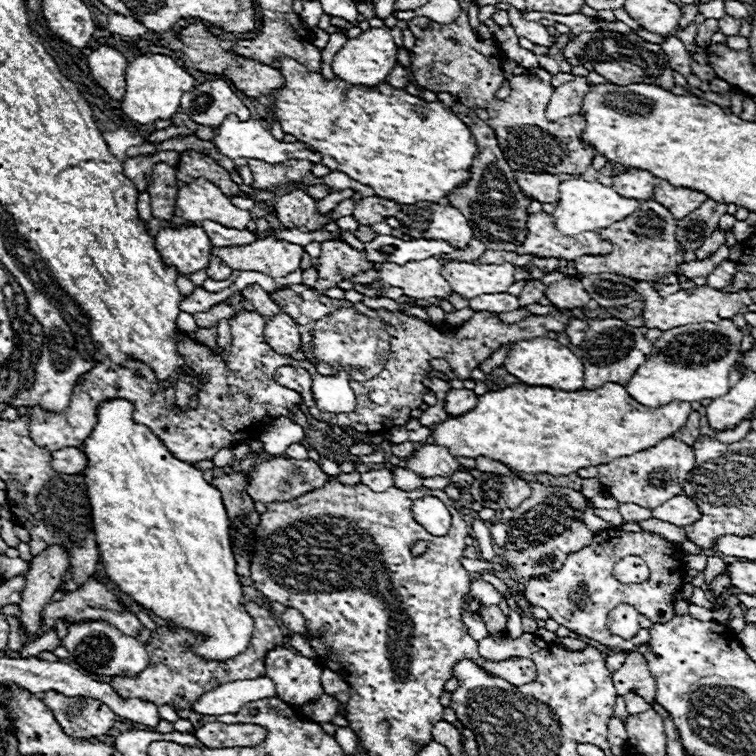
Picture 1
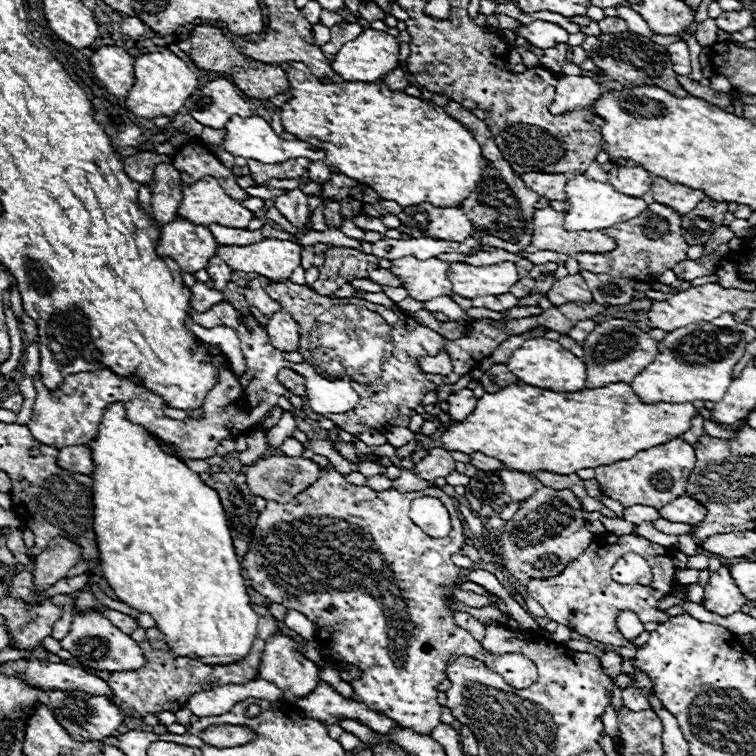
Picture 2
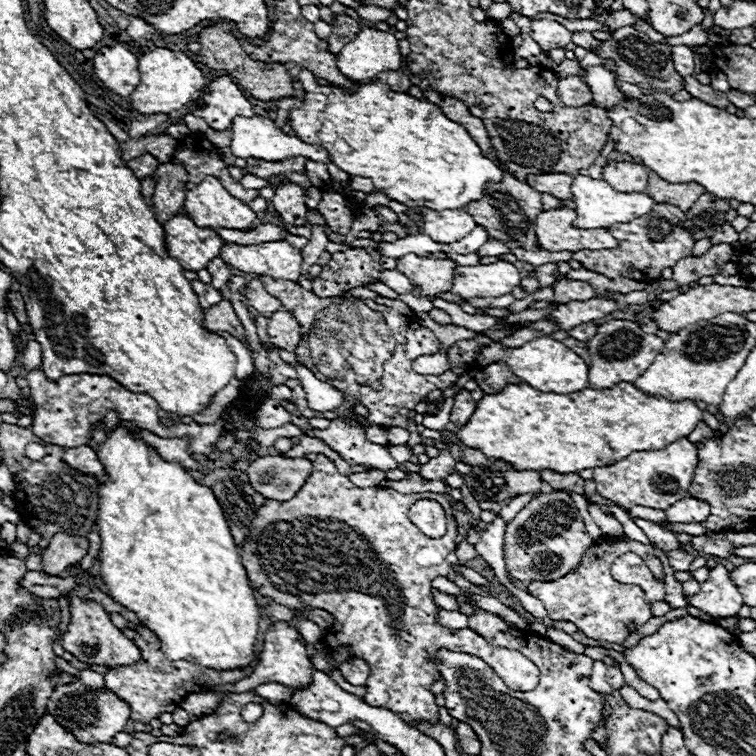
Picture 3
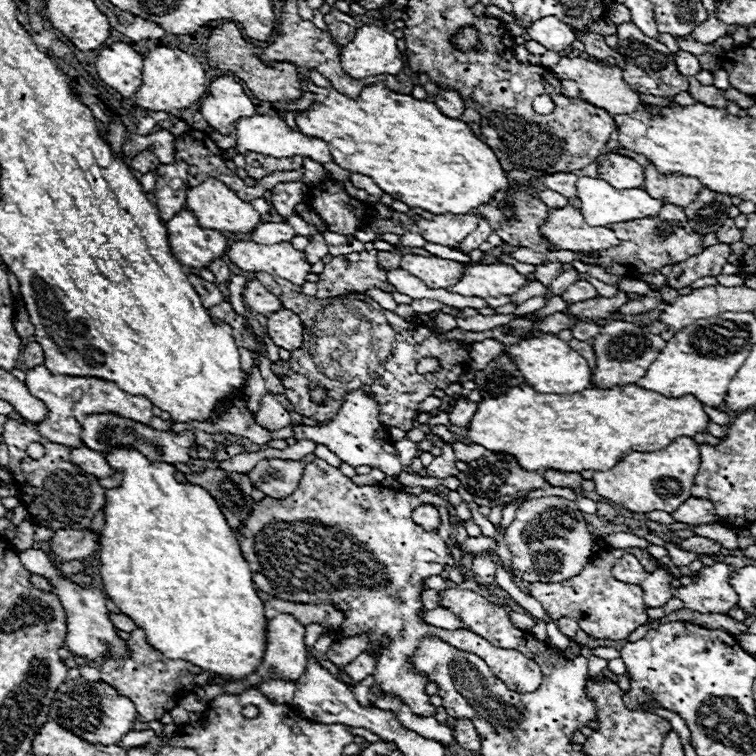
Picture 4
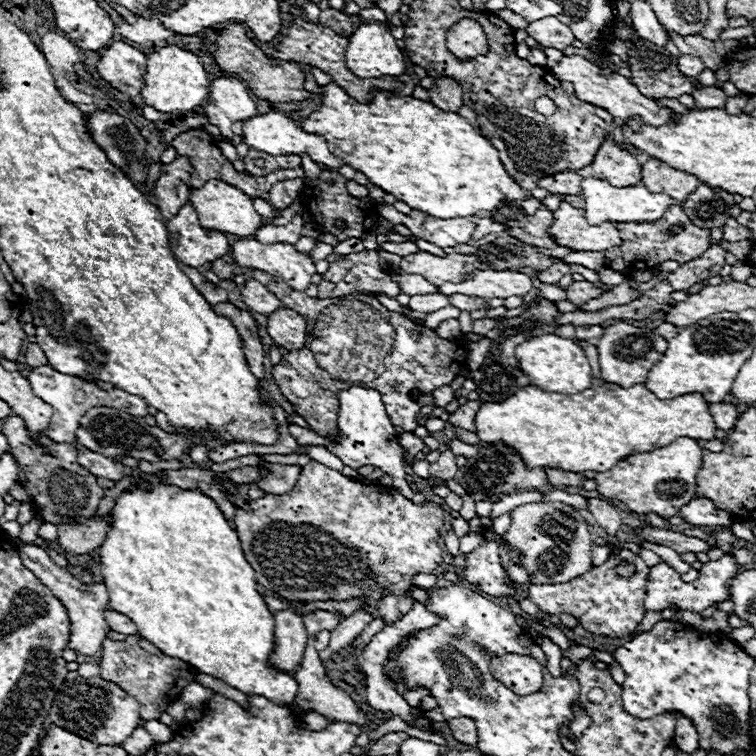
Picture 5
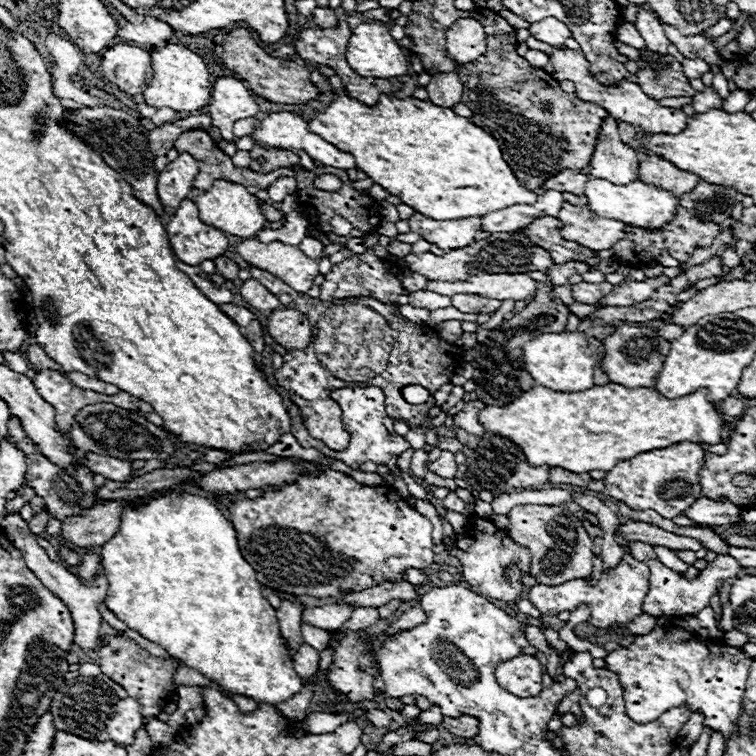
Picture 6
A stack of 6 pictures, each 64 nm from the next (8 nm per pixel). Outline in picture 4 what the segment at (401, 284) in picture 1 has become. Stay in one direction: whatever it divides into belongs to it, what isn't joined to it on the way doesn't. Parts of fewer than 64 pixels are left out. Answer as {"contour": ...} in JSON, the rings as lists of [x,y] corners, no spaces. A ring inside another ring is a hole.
{"contour":[[[406,254],[400,260],[400,268],[420,278],[428,288],[454,286],[454,282],[458,282],[466,266],[468,264],[460,264],[454,260],[444,260],[438,256],[418,256],[418,254]]]}

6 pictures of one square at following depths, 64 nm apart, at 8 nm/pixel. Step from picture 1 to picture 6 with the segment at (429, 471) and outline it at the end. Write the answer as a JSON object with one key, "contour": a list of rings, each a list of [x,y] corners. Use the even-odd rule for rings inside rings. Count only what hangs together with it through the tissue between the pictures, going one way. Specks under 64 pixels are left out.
{"contour":[[[442,450],[442,456],[436,462],[430,462],[430,472],[434,472],[440,478],[454,478],[456,474],[454,454],[448,450]]]}

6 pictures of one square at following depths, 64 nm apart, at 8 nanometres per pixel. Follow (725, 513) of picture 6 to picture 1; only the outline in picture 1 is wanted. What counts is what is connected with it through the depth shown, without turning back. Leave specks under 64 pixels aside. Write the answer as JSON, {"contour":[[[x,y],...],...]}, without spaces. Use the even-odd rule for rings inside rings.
{"contour":[[[678,494],[676,498],[670,498],[662,506],[654,508],[652,514],[656,520],[670,522],[674,526],[686,526],[686,524],[696,522],[700,518],[698,506],[694,506],[694,502],[682,494]]]}

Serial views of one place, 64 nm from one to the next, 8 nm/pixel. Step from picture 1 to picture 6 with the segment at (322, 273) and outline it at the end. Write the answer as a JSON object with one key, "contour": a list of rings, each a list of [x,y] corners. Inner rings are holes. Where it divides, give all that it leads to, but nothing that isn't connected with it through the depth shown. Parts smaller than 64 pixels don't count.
{"contour":[[[366,250],[362,254],[354,254],[352,258],[348,260],[342,260],[340,264],[334,264],[332,270],[324,276],[326,282],[330,284],[328,286],[320,286],[320,298],[348,298],[348,296],[368,296],[368,298],[376,298],[384,304],[390,304],[390,302],[398,302],[398,296],[404,292],[400,280],[386,270],[384,262],[372,252],[372,250]]]}

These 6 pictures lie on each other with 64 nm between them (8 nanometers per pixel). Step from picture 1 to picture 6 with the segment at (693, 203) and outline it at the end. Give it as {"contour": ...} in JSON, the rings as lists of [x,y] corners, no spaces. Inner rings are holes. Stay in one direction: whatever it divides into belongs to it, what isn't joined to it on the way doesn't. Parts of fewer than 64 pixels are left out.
{"contour":[[[652,154],[648,156],[646,162],[640,162],[640,180],[646,184],[654,184],[656,188],[660,186],[662,190],[670,190],[672,194],[680,196],[696,188],[700,178],[696,174],[682,172],[674,164]]]}

